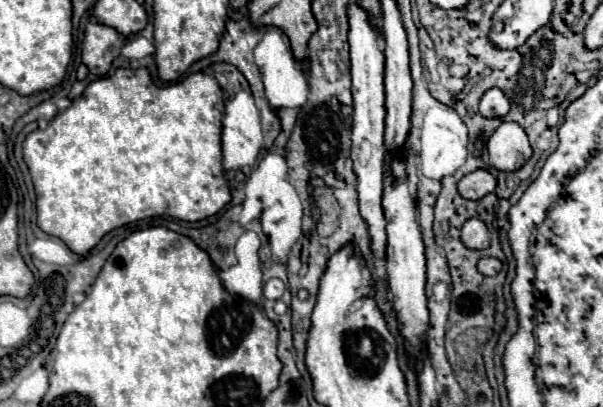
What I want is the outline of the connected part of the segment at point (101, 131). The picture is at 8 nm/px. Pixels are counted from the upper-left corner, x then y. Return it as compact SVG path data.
M146 67L140 69L116 69L114 75L110 77L100 77L84 89L84 93L72 101L72 105L64 111L58 113L46 129L36 129L32 131L26 141L24 141L24 161L30 169L32 181L34 181L34 191L36 191L36 211L38 211L38 227L54 237L60 237L74 253L88 253L106 233L112 229L118 229L122 225L128 225L138 219L146 217L156 217L156 215L170 215L176 219L182 219L186 222L200 221L206 219L214 213L218 213L224 205L230 203L230 183L226 179L226 171L222 165L222 115L224 115L224 93L218 85L218 81L208 75L208 73L192 73L184 81L176 81L170 85L156 85L150 77L150 71Z

